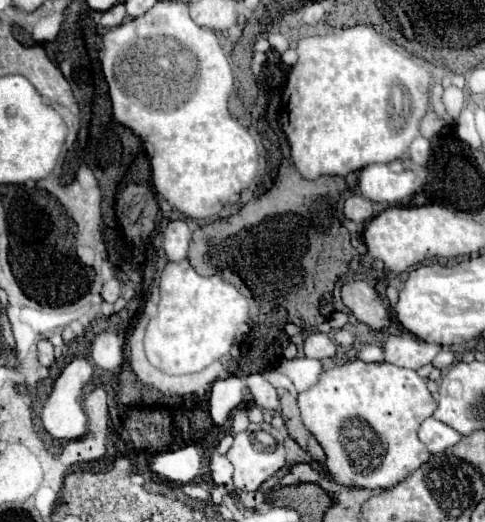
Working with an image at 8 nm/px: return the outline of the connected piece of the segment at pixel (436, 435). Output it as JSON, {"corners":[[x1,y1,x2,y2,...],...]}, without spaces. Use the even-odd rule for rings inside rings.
{"corners":[[428,417,420,425,418,437,426,445,430,455,442,455,460,443,460,433,456,433,452,427,444,425,442,421,436,421,434,417]]}

